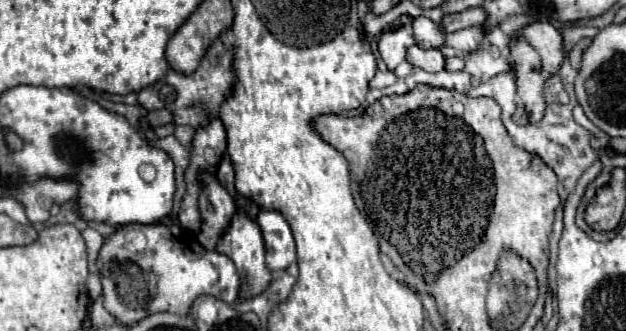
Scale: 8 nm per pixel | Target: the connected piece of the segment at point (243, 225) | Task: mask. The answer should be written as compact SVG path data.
M243 209L235 211L235 217L231 217L227 233L219 237L215 249L217 253L231 257L231 261L237 265L237 269L245 275L245 279L251 285L261 285L263 291L271 283L273 275L265 267L265 245L261 229L257 221L253 221Z

